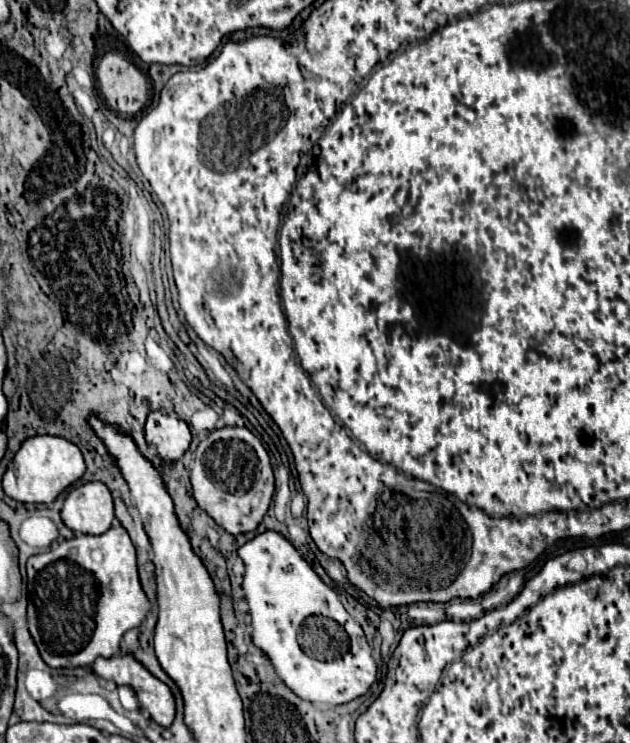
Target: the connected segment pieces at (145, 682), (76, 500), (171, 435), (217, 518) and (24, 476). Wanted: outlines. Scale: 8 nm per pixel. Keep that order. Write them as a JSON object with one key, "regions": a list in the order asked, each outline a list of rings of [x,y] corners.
{"regions":[[[[119,655],[119,657],[111,657],[111,659],[103,659],[99,657],[95,663],[93,663],[93,673],[99,675],[101,679],[105,681],[113,681],[115,685],[125,685],[125,687],[131,687],[135,691],[135,697],[139,701],[139,707],[145,709],[149,713],[149,717],[159,723],[161,727],[169,727],[173,723],[173,717],[175,717],[175,699],[173,699],[173,693],[171,689],[161,683],[157,677],[153,677],[139,661],[135,661],[131,655]]],[[[97,481],[71,489],[69,495],[65,497],[61,519],[65,527],[69,527],[77,535],[105,533],[115,519],[113,497],[109,489]]],[[[153,411],[145,423],[145,441],[149,445],[155,445],[157,455],[165,463],[173,463],[181,459],[181,455],[189,449],[191,431],[185,421],[167,417],[161,411]]],[[[245,427],[215,429],[199,443],[191,467],[191,485],[197,505],[229,535],[255,531],[263,521],[275,491],[269,455],[261,441]]],[[[37,435],[25,439],[3,475],[3,491],[19,503],[51,503],[85,473],[85,461],[77,445],[67,439]]]]}

